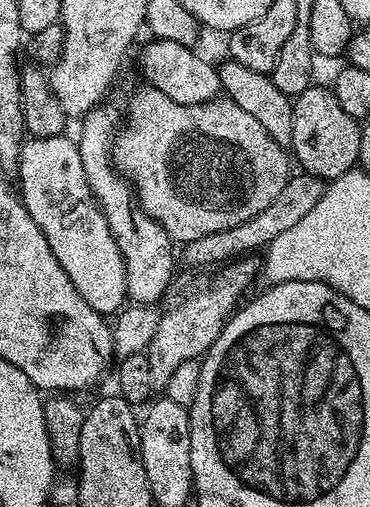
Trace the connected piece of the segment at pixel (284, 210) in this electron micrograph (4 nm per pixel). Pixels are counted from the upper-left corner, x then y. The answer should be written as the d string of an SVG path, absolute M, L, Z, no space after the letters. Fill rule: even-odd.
M292 174L291 180L285 185L285 189L279 194L277 201L273 201L273 205L261 209L261 213L257 213L257 217L243 221L241 225L235 225L233 229L221 233L211 233L209 237L197 237L197 241L189 241L182 248L182 262L184 259L191 267L212 266L211 268L214 268L216 265L223 265L228 261L250 256L255 253L251 251L257 250L258 247L259 250L267 248L270 243L277 241L277 237L281 237L281 233L286 233L292 225L297 225L297 221L301 221L301 217L306 217L312 211L313 205L317 205L317 201L321 201L324 186L324 180L315 175Z

